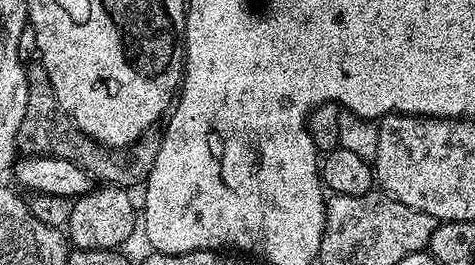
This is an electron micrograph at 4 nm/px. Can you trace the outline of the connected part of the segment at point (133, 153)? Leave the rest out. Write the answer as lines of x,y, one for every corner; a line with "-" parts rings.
38,61
27,64
28,72
28,104
26,117
18,129
16,149
21,156
53,155
66,161
74,161
82,169
86,169
93,180
104,185
115,185
132,189
135,183
143,184
148,178
150,169
154,169
154,157
160,147
159,138
149,133
131,147
113,149
95,143
92,138
73,125
71,117
56,106
54,89
48,80
46,69

